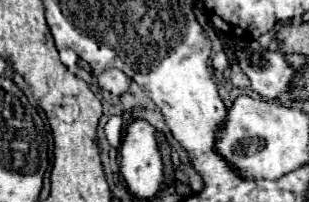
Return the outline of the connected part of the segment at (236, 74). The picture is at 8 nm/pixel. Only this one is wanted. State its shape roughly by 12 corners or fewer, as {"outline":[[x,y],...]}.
{"outline":[[232,63],[230,83],[234,87],[250,87],[250,79]]}

